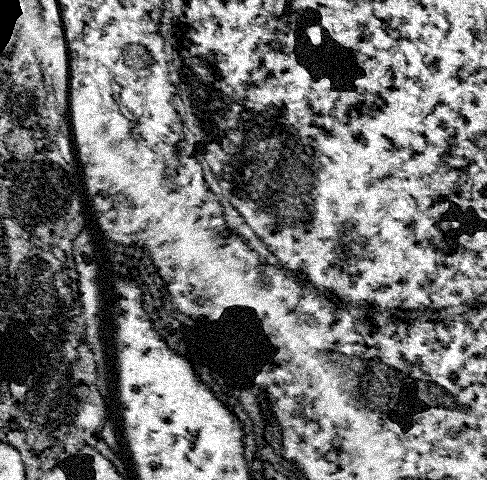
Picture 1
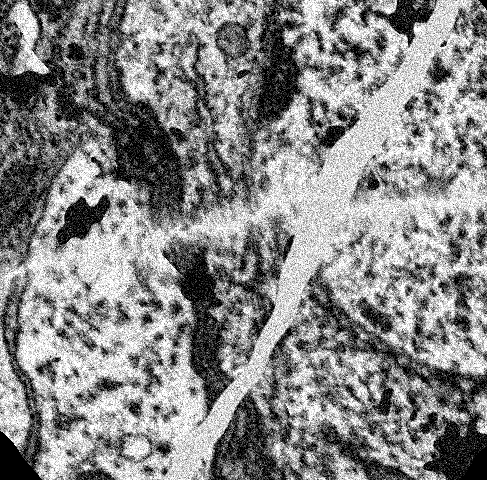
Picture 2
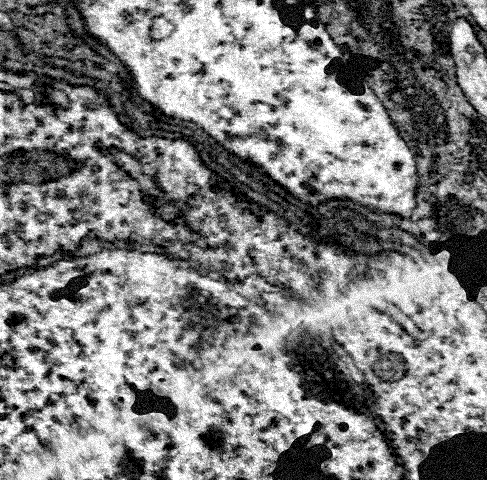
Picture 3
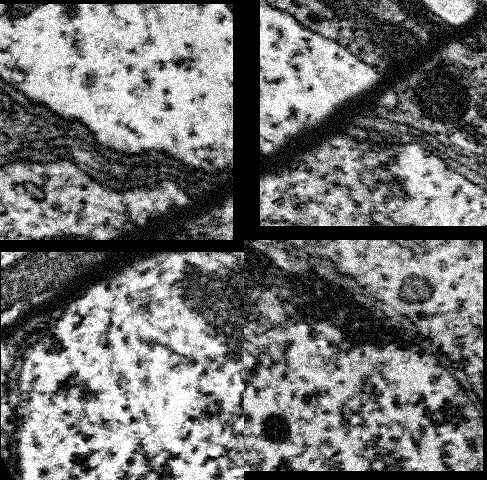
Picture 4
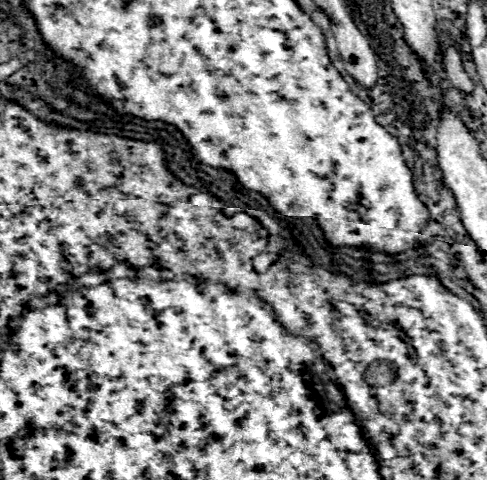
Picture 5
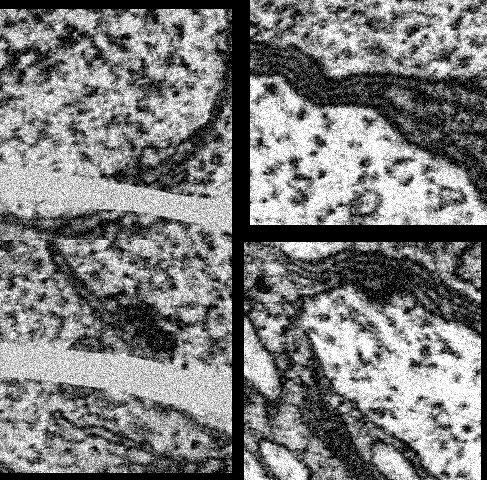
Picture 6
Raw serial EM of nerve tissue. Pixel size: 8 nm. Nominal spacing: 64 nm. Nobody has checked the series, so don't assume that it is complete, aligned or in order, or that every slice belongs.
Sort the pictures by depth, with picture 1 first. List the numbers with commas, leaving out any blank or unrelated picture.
1, 4, 3, 2, 6, 5

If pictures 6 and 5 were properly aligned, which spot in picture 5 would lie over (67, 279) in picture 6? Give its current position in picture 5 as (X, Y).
(388, 448)

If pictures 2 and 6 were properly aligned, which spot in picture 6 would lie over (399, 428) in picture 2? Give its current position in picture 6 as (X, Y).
(214, 236)

